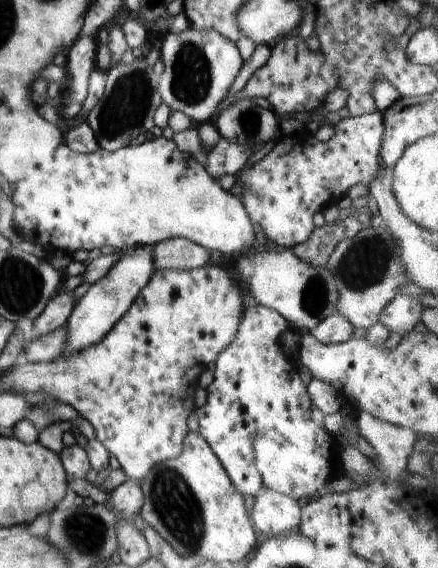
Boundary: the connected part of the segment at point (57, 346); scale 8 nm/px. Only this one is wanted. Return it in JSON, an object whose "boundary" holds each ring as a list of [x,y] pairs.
{"boundary":[[[67,324],[24,346],[23,359],[31,363],[47,363],[65,355]]]}

